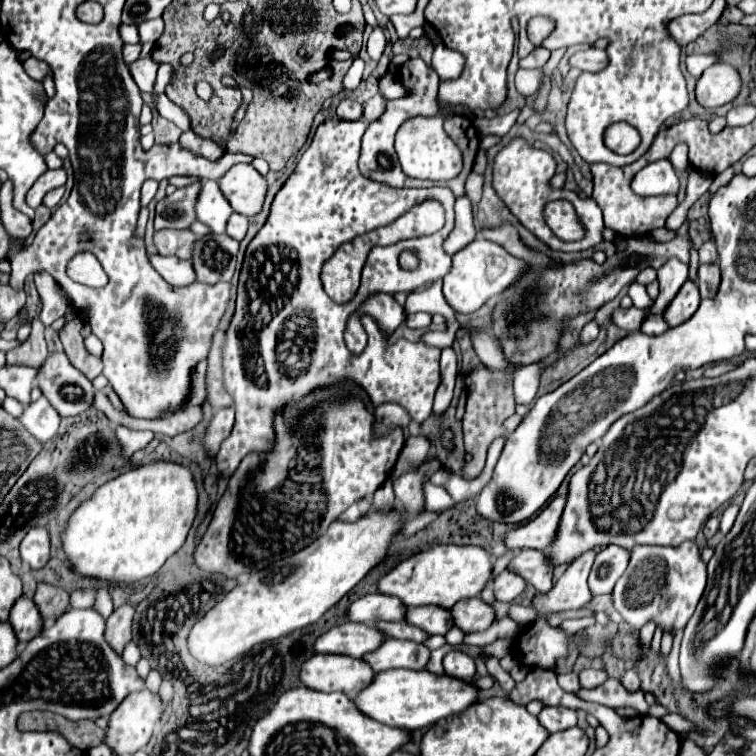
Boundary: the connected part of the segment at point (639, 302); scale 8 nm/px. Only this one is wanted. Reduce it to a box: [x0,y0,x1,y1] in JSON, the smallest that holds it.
[629,283,653,309]

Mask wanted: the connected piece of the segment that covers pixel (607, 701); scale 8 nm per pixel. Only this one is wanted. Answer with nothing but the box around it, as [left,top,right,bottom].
[575,679,649,715]

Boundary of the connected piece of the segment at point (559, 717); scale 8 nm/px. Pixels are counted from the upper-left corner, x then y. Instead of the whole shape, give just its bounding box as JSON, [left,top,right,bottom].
[537,707,577,733]

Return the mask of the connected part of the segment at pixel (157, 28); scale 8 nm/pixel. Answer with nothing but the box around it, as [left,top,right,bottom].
[139,19,163,43]

